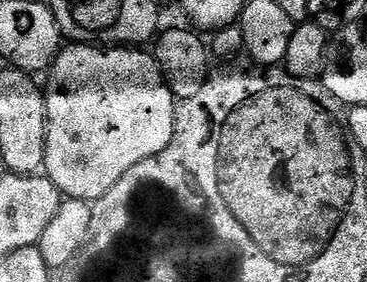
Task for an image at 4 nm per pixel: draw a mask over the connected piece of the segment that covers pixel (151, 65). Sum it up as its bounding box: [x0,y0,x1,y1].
[43,41,177,201]

